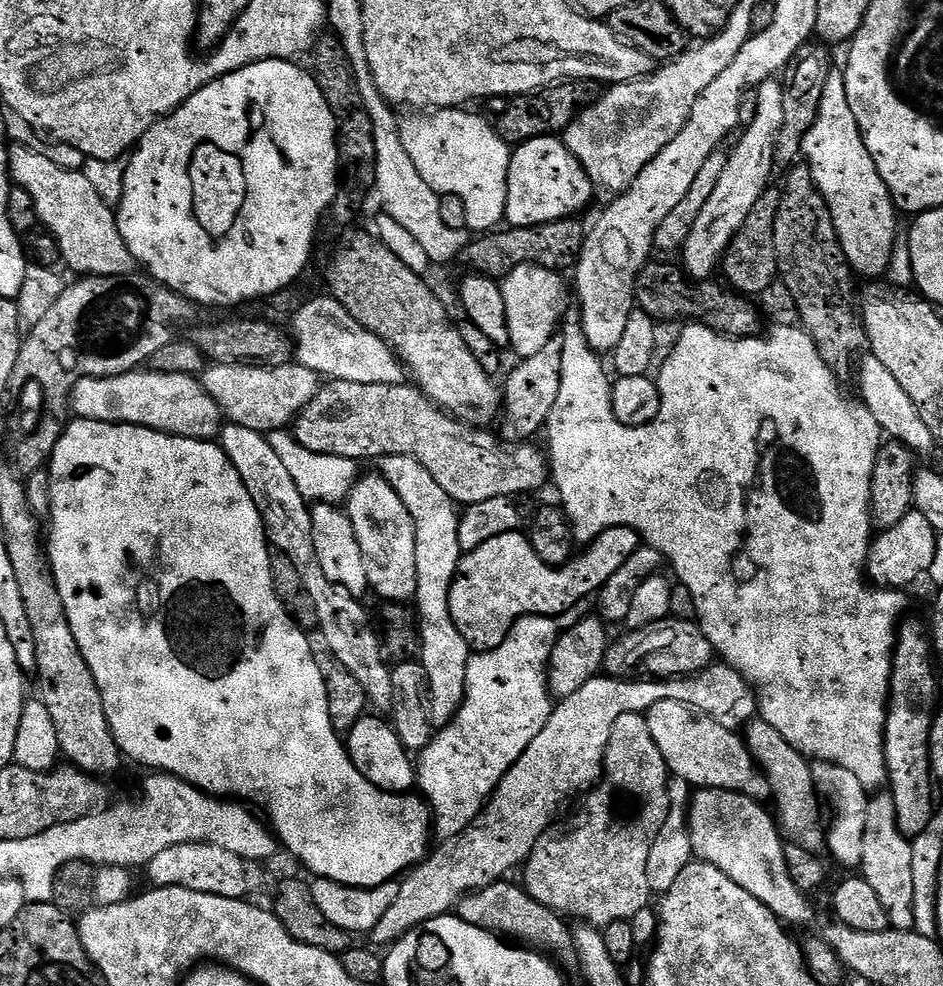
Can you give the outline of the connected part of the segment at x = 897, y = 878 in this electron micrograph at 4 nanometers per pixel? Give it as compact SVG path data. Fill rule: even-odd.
M873 795L868 801L866 810L866 830L862 830L862 862L858 869L859 875L870 882L870 887L874 889L874 894L878 894L878 902L882 902L882 910L886 910L886 918L893 928L915 929L914 922L914 869L910 866L914 862L912 853L912 840L903 836L896 828L896 811L891 795Z

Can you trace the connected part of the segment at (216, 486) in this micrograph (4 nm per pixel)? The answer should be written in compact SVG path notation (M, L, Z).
M73 419L61 431L46 471L49 476L50 521L52 520L52 533L49 536L47 533L46 536L48 567L52 569L58 594L62 594L66 618L70 622L70 630L74 630L78 650L82 650L82 658L86 658L86 666L90 666L98 682L98 690L106 706L106 718L121 753L127 759L129 756L152 768L148 770L177 776L209 796L239 798L249 805L257 804L264 808L263 815L274 829L277 841L283 847L285 844L289 854L294 859L301 860L313 872L311 875L321 880L338 882L351 888L382 886L403 877L429 855L430 809L427 803L412 804L408 796L391 796L388 793L408 792L417 787L418 768L413 757L412 760L408 757L411 756L409 749L404 747L387 719L368 714L352 725L347 737L348 748L356 755L356 764L361 773L356 769L355 762L348 757L348 752L340 741L343 740L341 733L337 732L336 725L330 718L330 684L326 676L324 680L323 670L312 657L309 633L286 614L274 590L274 582L270 578L270 545L258 506L254 506L250 490L246 490L238 470L219 443L171 436L133 424Z

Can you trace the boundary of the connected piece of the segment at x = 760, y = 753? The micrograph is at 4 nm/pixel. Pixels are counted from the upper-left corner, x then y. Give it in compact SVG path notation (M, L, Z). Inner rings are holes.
M753 720L747 725L747 732L746 743L750 754L756 760L757 768L763 770L764 777L768 780L771 799L776 799L774 819L781 837L789 845L819 853L825 847L826 832L822 827L822 805L820 797L816 795L809 757L790 746L790 742L786 742L786 738L782 738L782 734L778 734L778 730L774 730L774 726L770 726L765 720Z

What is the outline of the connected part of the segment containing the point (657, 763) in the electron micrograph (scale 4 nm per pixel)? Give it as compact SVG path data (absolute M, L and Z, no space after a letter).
M638 712L622 714L622 718L618 718L618 722L614 722L614 730L610 730L610 742L606 746L606 754L604 755L603 779L583 797L583 800L585 799L584 805L573 816L568 816L565 820L563 818L557 819L555 823L540 835L532 853L528 855L527 861L522 868L522 873L524 872L522 886L530 894L530 898L534 898L542 906L552 908L558 913L567 914L569 917L577 916L580 922L583 922L585 925L601 930L610 922L618 922L619 920L631 921L632 916L638 914L638 910L649 907L651 900L648 899L653 899L654 893L649 880L646 878L646 858L650 858L652 841L660 833L660 827L662 827L666 817L669 815L668 780L670 781L668 764L662 758L654 738L650 738L650 726L648 725L647 715Z

